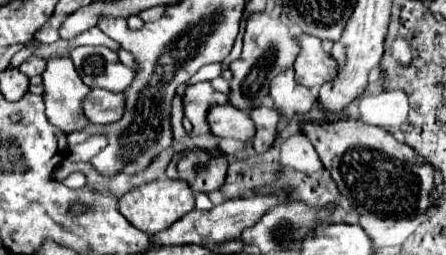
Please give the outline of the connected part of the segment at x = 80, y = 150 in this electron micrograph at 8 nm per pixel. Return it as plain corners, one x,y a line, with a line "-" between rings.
93,136
87,142
73,146
69,150
69,160
71,162
89,162
101,148
105,148
105,144
107,144
107,140
103,136

